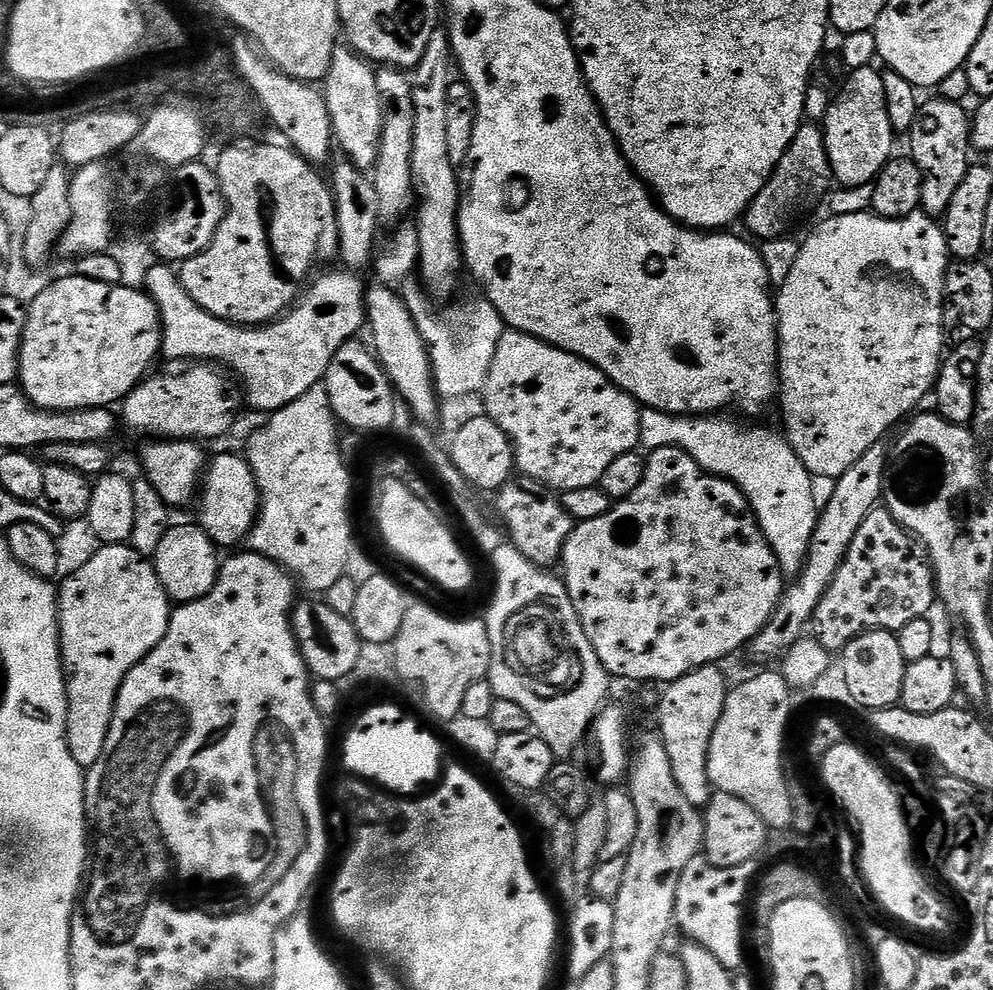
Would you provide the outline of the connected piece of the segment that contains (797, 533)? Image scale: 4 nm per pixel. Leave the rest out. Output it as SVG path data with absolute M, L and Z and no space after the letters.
M644 408L640 413L639 447L648 448L649 453L657 452L660 448L681 448L683 452L690 454L690 458L694 458L694 462L698 462L703 472L720 476L738 486L738 490L742 490L742 494L748 499L748 505L752 507L752 512L760 523L770 550L774 550L774 558L778 558L781 574L786 578L795 578L804 569L816 529L818 500L816 504L816 488L812 485L814 477L806 470L802 458L798 458L798 454L779 431L776 433L768 428L740 428L739 422L728 416L731 415L671 416L669 412Z

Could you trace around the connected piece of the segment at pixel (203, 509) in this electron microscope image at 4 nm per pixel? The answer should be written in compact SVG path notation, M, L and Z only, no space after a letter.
M224 452L213 460L211 457L202 476L202 487L198 492L199 504L199 527L204 529L217 549L232 547L235 549L247 541L248 535L252 533L252 527L256 524L256 515L260 512L260 491L243 455L235 456L232 452Z

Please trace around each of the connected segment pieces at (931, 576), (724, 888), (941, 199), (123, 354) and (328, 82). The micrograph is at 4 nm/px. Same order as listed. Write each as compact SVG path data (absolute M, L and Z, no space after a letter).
M877 506L866 522L858 526L858 534L854 534L854 542L850 542L850 550L842 566L838 566L838 574L834 574L826 594L822 594L822 602L818 602L811 627L816 628L814 638L818 643L829 654L836 654L854 638L867 632L900 633L902 626L907 626L909 622L925 619L932 603L937 603L937 600L936 574L924 545L896 521L887 507Z
M699 855L690 862L690 866L686 866L686 870L682 870L682 878L678 878L675 927L681 928L688 935L685 937L691 943L706 946L706 950L710 950L710 954L714 954L714 958L718 958L718 962L722 962L722 966L726 966L729 970L740 970L736 968L740 968L744 964L744 903L747 900L749 903L750 889L758 876L757 866L757 861L751 860L742 862L738 866L723 868L714 866L703 855Z
M935 98L924 100L920 111L916 113L916 121L912 123L910 139L912 139L911 160L922 170L922 202L921 209L927 216L943 217L950 206L958 186L962 186L962 178L966 178L970 167L968 152L972 142L972 125L969 113L964 113L963 103Z
M69 274L61 280L48 282L38 298L27 305L18 384L32 404L51 412L116 406L149 375L152 359L162 352L160 311L147 292L139 287L124 287L123 283L94 282Z
M347 46L337 47L328 76L323 77L322 95L332 123L335 143L345 152L354 167L371 170L376 167L380 135L382 134L382 106L378 102L378 82L373 65Z

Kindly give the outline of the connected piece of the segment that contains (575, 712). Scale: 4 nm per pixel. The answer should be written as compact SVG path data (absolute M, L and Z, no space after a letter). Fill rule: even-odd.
M501 542L498 550L490 554L492 568L496 571L496 593L492 596L492 605L488 608L486 623L490 642L492 643L492 661L488 667L486 677L492 683L492 689L498 700L518 702L526 714L530 714L533 729L550 746L550 750L557 758L568 758L572 751L586 740L585 733L592 727L592 722L605 707L608 696L608 671L602 666L598 654L594 654L594 646L590 646L590 638L582 630L582 622L578 622L578 614L574 606L568 607L568 620L570 620L570 636L562 632L566 624L556 614L556 608L548 608L544 622L540 620L540 606L538 600L532 600L530 607L529 596L534 594L556 594L564 596L568 591L563 579L552 577L551 571L538 568L526 559L511 542ZM503 652L578 652L582 656L582 694L580 698L564 698L558 702L544 702L535 693L524 689L515 681L511 672L508 672L507 661L503 661Z

